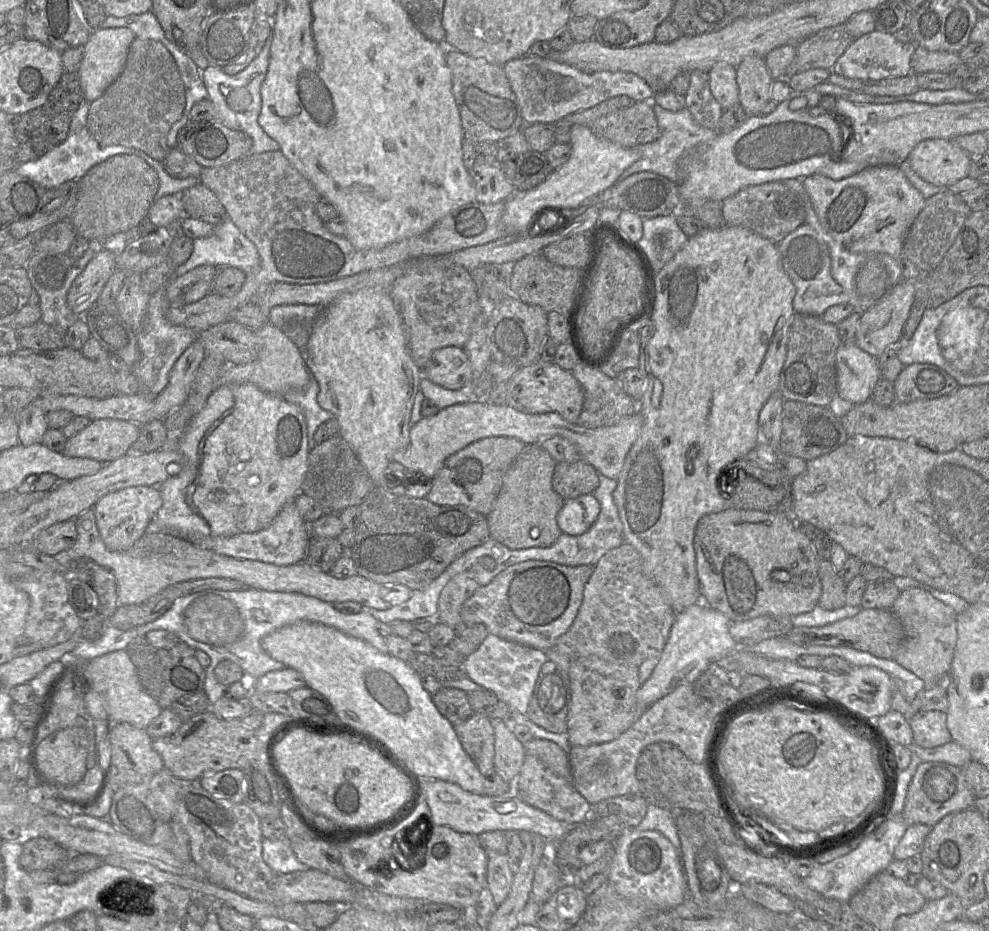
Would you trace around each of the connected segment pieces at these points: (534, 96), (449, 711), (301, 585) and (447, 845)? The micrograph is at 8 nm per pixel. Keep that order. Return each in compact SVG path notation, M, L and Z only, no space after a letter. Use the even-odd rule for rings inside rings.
M532 54L508 61L504 65L504 72L519 102L524 124L527 123L528 125L535 123L555 124L568 115L592 108L616 96L628 96L634 101L651 101L655 95L655 92L646 81L634 73L610 71L585 73L550 58L539 57Z
M442 687L432 696L432 701L452 725L459 725L474 714L468 693L459 689Z
M93 508L87 509L74 520L77 530L74 545L55 557L68 567L79 558L89 558L110 570L116 579L119 606L142 603L168 586L179 582L218 577L241 581L252 589L301 593L327 603L352 601L380 611L392 607L380 597L379 584L358 575L338 579L306 562L276 565L257 560L237 559L198 548L186 539L164 531L147 530L128 550L114 551L108 549L101 539Z
M424 799L407 819L394 828L337 846L346 874L352 882L385 895L445 904L460 910L476 908L487 887L488 865L487 853L478 842L477 836L458 833L440 825L423 828L418 823L422 819L430 821L430 809ZM403 826L405 826L405 836L411 829L416 828L413 832L420 829L417 842L423 845L423 856L418 859L421 852L412 855L412 863L405 870L397 864L400 841L405 840L403 831L398 830ZM389 867L392 871L386 872L384 868Z

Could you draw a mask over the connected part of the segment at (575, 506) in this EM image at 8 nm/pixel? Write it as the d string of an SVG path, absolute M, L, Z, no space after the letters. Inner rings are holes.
M586 494L566 500L556 520L562 533L576 536L585 533L599 513L600 504L597 499L593 494Z

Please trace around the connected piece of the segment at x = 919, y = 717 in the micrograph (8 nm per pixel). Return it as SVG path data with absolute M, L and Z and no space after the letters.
M919 710L909 720L913 743L922 748L934 748L952 741L947 728L947 714L937 710Z

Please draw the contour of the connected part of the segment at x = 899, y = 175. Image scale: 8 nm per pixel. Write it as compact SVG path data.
M898 166L870 167L840 180L812 175L802 181L824 229L855 253L880 252L900 258L909 229L926 202Z

